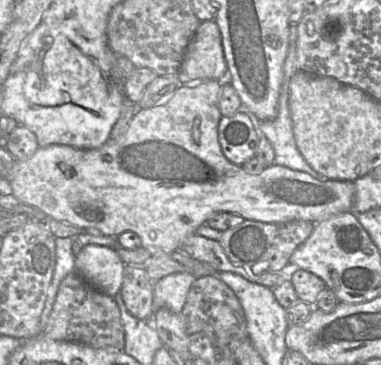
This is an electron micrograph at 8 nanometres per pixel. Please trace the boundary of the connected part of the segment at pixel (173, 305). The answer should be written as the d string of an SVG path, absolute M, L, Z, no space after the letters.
M181 272L167 275L154 282L154 313L160 308L166 308L173 313L180 313L186 302L190 286L196 279L190 273Z

